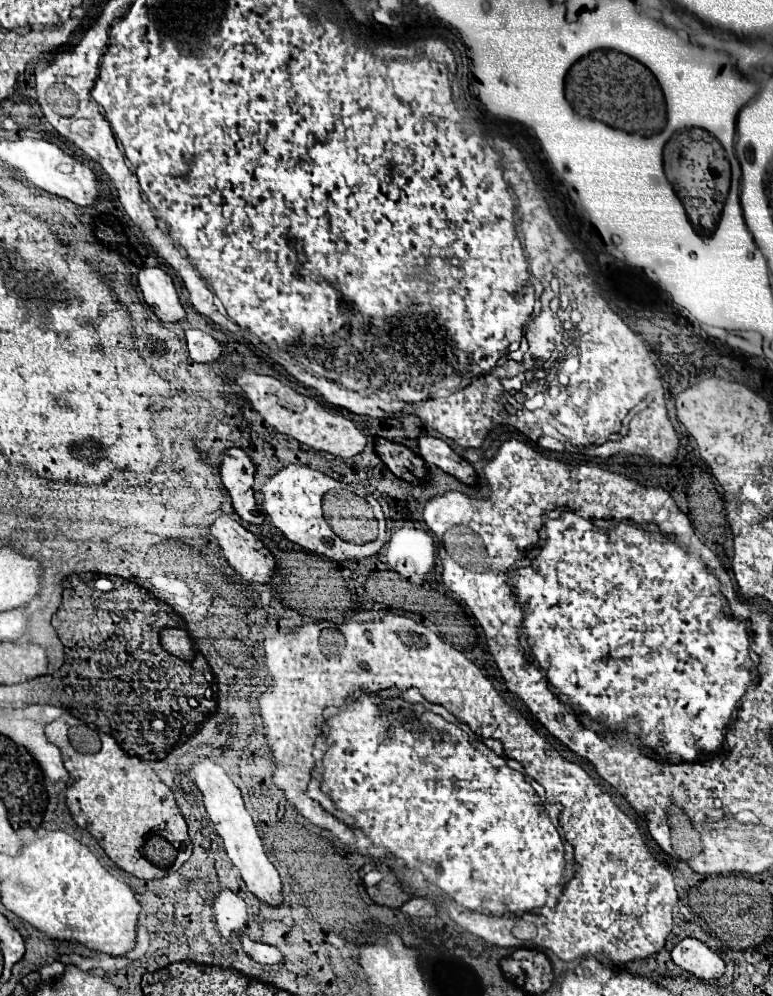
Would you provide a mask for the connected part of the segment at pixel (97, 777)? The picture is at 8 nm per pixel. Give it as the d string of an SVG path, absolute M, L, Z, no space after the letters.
M61 716L45 726L49 742L61 750L63 762L71 774L67 782L67 806L75 822L89 830L99 846L107 852L107 856L125 872L143 880L157 880L167 876L169 868L161 868L149 862L141 854L141 848L151 834L161 832L163 824L167 824L167 808L179 808L173 792L161 782L151 766L135 756L127 756L115 738L103 734L103 746L97 754L79 754L71 746L67 730L69 716Z

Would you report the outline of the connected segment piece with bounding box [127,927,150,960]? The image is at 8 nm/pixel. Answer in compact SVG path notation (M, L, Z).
M139 927L137 930L137 946L135 946L135 950L133 950L131 954L127 954L127 958L133 958L133 960L141 958L141 956L147 952L149 945L150 938L147 930L144 927Z

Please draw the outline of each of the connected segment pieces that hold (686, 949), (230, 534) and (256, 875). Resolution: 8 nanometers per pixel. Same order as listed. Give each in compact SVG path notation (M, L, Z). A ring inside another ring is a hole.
M697 938L681 940L673 948L671 956L677 966L695 974L697 978L715 980L725 974L725 962L707 944L699 942Z
M219 516L211 526L211 532L237 574L245 580L269 584L275 572L275 558L259 538L255 538L231 516Z
M205 758L205 760L201 760L201 762L197 762L193 766L191 778L195 780L197 788L201 790L203 800L205 800L205 808L209 812L209 818L215 824L217 834L225 842L227 856L239 868L241 878L247 884L247 890L253 892L261 902L265 902L265 904L269 904L273 908L279 908L281 902L283 902L281 878L279 878L277 868L271 864L271 860L267 858L267 854L263 850L261 838L259 838L257 828L255 828L255 824L251 820L251 814L247 812L247 808L243 804L239 788L231 782L231 778L225 774L225 770L219 764L215 764L213 760L209 760L209 758Z

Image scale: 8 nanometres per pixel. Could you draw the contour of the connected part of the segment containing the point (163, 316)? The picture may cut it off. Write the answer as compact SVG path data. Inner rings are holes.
M141 268L139 286L145 296L145 302L151 306L155 316L161 322L181 322L185 320L185 308L179 302L173 280L161 268Z

